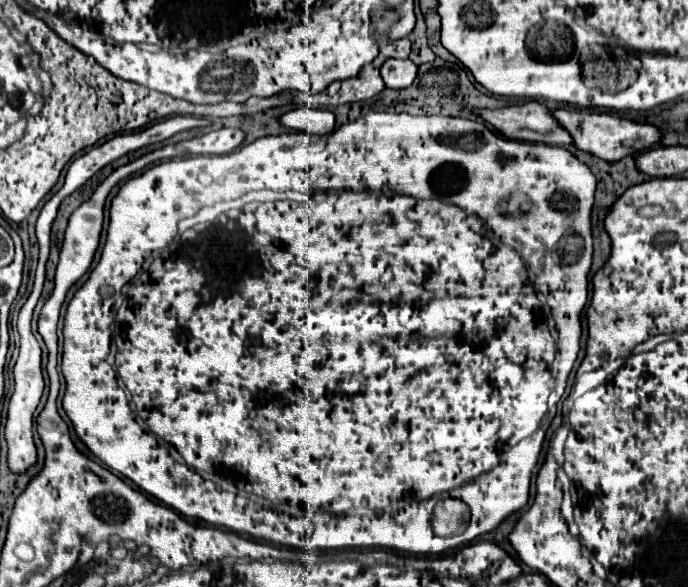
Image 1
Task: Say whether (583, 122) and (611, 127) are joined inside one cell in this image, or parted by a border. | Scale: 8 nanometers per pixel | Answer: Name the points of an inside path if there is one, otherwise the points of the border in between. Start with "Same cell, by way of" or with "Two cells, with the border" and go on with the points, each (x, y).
Same cell, by way of (591, 120)

